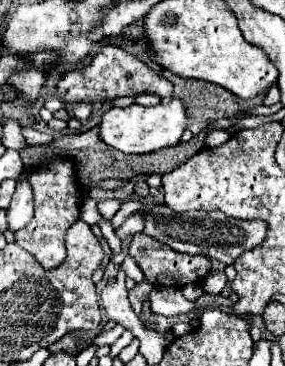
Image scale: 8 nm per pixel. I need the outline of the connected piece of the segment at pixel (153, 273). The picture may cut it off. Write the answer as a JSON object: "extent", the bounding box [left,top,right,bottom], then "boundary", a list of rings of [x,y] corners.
{"extent":[129,233,211,287],"boundary":[[[137,233],[133,239],[131,239],[131,245],[129,245],[129,255],[139,263],[141,271],[145,273],[145,279],[155,285],[155,287],[183,287],[187,283],[197,283],[197,281],[203,281],[209,271],[211,271],[211,261],[203,255],[185,255],[185,253],[179,253],[155,239],[151,239],[149,235],[143,235],[143,233]]]}

